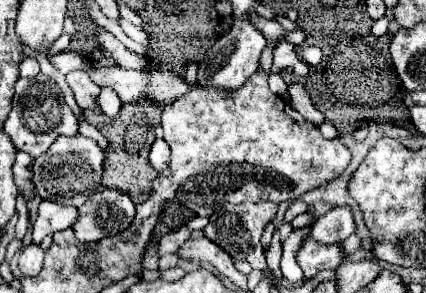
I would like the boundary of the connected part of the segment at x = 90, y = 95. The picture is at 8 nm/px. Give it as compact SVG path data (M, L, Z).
M84 70L68 72L68 74L66 74L66 82L68 82L68 86L72 88L74 98L76 98L76 104L78 104L82 110L92 110L92 112L96 112L96 114L102 112L100 106L96 104L98 90L94 88L94 82L90 80L88 72L84 72Z

